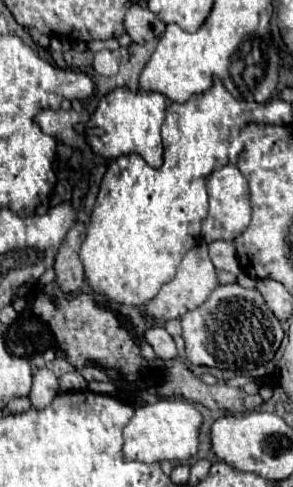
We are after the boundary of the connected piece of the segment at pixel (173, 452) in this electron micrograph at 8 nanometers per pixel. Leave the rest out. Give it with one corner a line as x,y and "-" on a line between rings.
163,398
155,404
141,406
125,426
125,458
139,462
161,460
189,460
199,450
199,428
203,424
201,412
185,398

